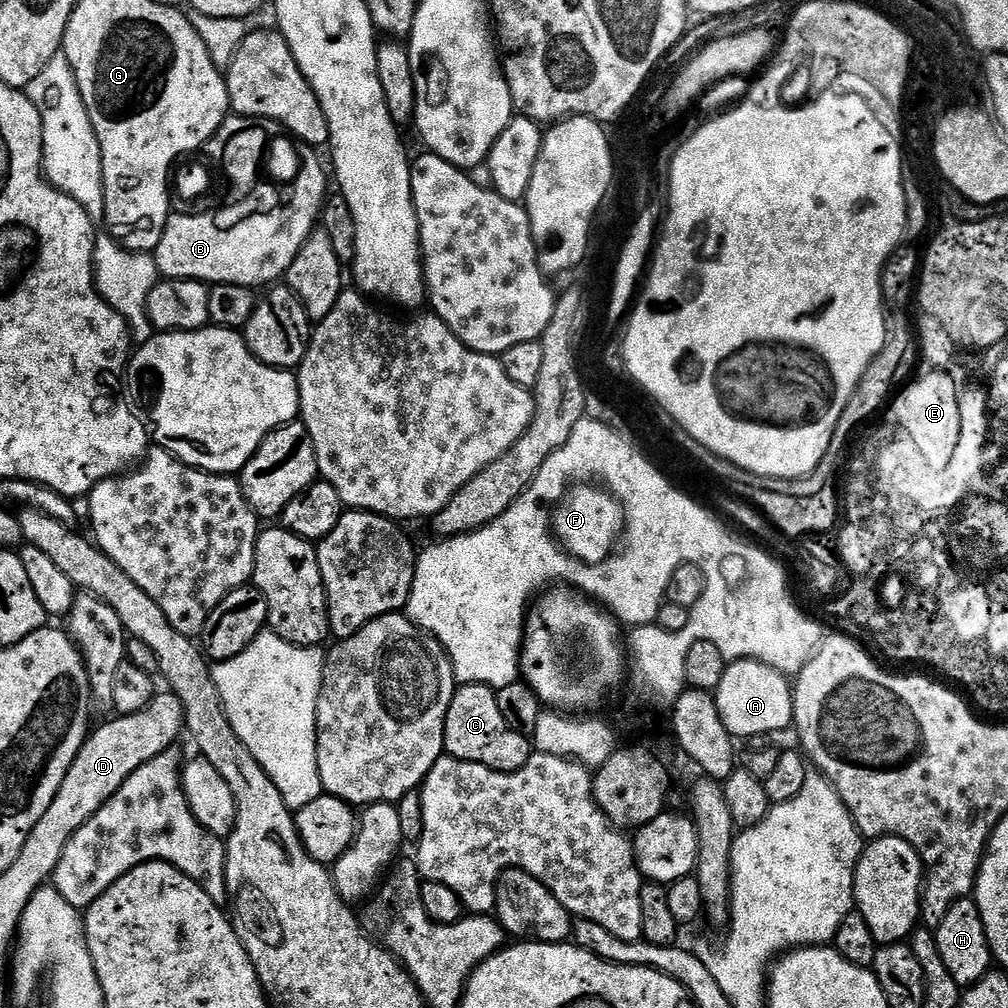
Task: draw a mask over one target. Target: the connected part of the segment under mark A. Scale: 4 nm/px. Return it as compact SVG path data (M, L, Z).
M734 660L729 663L722 682L714 693L718 714L733 738L768 736L771 732L791 729L793 685L783 672L774 670L758 660Z

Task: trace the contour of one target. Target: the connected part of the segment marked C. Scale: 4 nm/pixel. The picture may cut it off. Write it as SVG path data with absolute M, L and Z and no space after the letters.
M461 684L457 687L454 698L450 702L450 710L446 714L444 727L444 751L447 755L459 760L469 760L499 772L517 772L534 754L534 745L525 733L514 730L506 722L502 710L496 701L497 689L487 688L485 684Z

